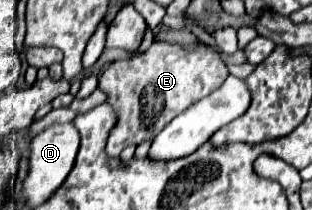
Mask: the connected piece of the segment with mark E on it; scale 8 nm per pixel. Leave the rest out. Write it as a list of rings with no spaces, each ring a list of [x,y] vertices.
[[[153,43],[145,55],[113,61],[99,75],[99,89],[107,95],[107,103],[117,115],[111,137],[105,143],[107,157],[117,159],[125,147],[151,141],[171,119],[213,89],[219,89],[225,79],[227,65],[210,49],[187,51],[171,43]]]

